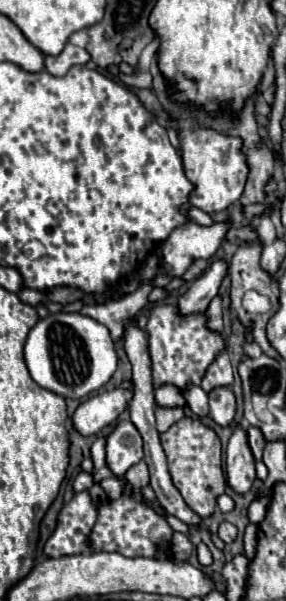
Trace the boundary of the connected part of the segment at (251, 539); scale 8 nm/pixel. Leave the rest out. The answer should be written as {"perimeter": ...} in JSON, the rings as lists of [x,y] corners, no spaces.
{"perimeter":[[[247,524],[247,528],[245,528],[245,556],[247,556],[247,560],[251,560],[255,556],[255,546],[257,546],[257,526]]]}

